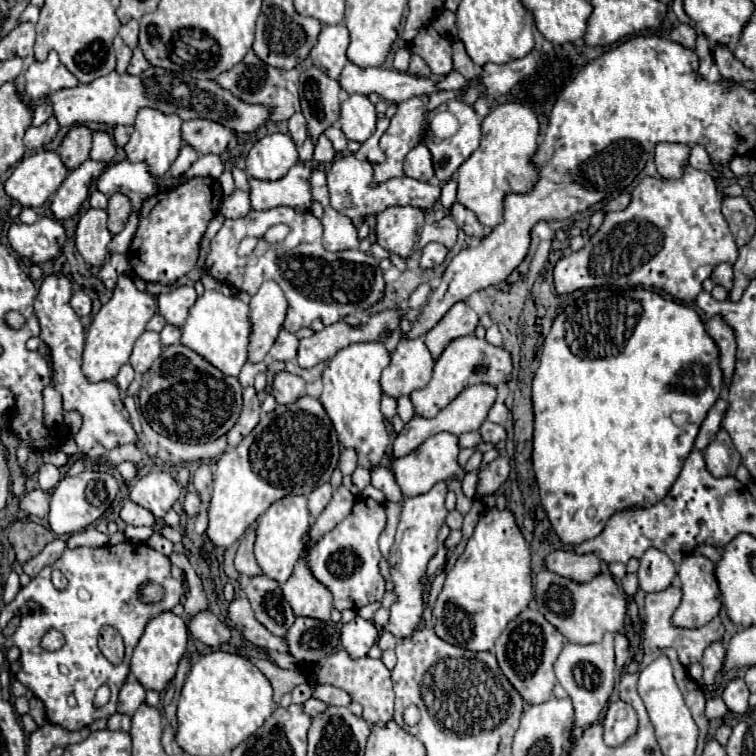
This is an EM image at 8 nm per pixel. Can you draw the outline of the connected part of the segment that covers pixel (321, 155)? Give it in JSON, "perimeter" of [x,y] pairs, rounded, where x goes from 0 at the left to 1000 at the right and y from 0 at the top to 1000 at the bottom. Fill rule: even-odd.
{"perimeter":[[[426,177],[418,190],[418,198],[415,198],[415,212],[421,217],[434,217],[442,212],[442,206],[444,206],[444,201],[439,196],[439,188],[431,183],[431,177]]]}

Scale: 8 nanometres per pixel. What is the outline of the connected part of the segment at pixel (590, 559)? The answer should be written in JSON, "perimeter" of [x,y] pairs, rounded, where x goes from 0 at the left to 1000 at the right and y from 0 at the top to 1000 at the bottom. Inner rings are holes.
{"perimeter":[[[733,728],[722,738],[722,751],[743,765],[757,770],[780,770],[788,759],[796,757],[796,746],[788,733],[759,733],[749,728]]]}

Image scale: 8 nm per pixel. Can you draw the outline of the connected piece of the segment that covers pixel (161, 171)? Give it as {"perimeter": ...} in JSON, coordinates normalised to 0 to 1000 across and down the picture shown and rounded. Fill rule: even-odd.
{"perimeter":[[[188,143],[183,148],[180,164],[177,164],[177,175],[175,175],[169,190],[164,193],[167,209],[172,214],[193,214],[201,233],[217,233],[225,225],[228,214],[238,204],[238,193],[241,193],[238,164],[241,164],[241,159],[235,153],[220,153],[220,151],[209,148],[209,146]]]}

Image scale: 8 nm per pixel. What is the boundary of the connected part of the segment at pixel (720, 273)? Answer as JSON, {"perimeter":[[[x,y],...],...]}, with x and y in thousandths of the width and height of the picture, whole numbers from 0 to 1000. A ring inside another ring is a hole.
{"perimeter":[[[950,349],[947,357],[942,360],[942,373],[944,376],[952,376],[958,378],[960,384],[968,381],[968,370],[971,370],[971,362],[968,362],[968,349]]]}

